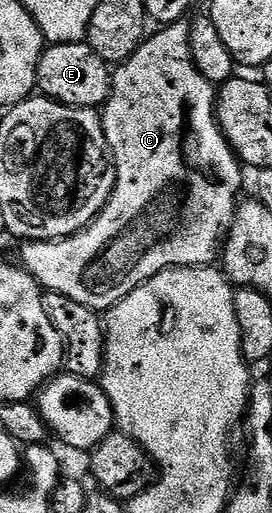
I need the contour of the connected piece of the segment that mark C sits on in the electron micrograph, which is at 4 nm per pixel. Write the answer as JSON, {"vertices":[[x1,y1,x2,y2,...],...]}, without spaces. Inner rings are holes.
{"vertices":[[185,21,171,23,155,31,146,38,140,49,130,59,126,59,113,71,113,91,109,94,101,115,101,123,105,127,105,136,109,142,113,164,117,167,117,185,112,197,109,198,109,204,101,210,97,220,83,228,78,235,72,235,67,239,25,241,20,244,20,266,31,272,46,292,71,297,71,301,79,301,79,305,87,305,87,309,98,313,108,312,109,308,123,301,123,297,139,289,139,285,143,285,161,271,168,271,170,267,207,267,216,264,222,254,223,244,229,230,233,227,233,218,237,216,239,200,242,198,240,195,243,164,225,139,221,126,217,124,217,91,214,84,209,83,207,77,201,75,201,70,197,68,197,63,193,59,190,24]]}

